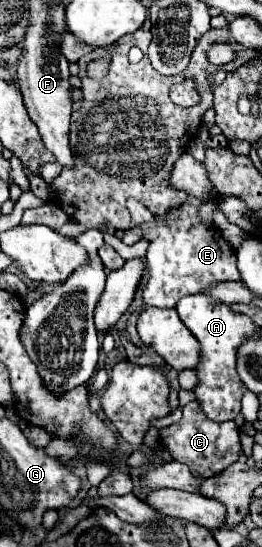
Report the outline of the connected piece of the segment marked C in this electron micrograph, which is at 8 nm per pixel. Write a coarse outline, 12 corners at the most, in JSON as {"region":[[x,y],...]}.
{"region":[[198,403],[160,429],[172,459],[194,477],[212,477],[238,461],[234,421],[216,423]]}

